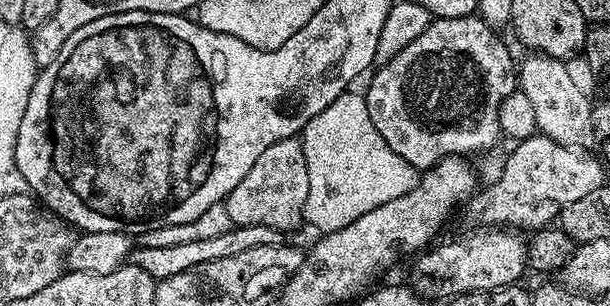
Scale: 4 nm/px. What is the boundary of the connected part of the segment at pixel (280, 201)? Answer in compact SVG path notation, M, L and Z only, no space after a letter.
M292 136L267 146L255 166L247 170L243 182L239 182L223 202L235 226L271 226L279 233L288 234L302 227L308 185L307 158L303 158L300 139Z

